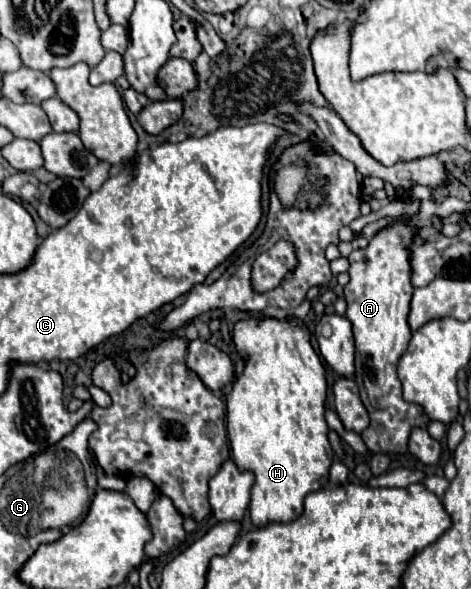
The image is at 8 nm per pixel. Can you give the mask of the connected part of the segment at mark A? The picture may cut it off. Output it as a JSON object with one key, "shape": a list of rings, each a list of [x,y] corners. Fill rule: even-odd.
{"shape":[[[404,222],[394,224],[376,234],[370,244],[350,254],[350,282],[344,286],[348,302],[346,316],[354,326],[356,338],[356,374],[360,399],[370,414],[370,426],[362,430],[362,440],[370,452],[398,452],[408,450],[408,436],[414,426],[424,426],[424,412],[420,406],[402,398],[396,366],[404,356],[412,330],[408,326],[412,284],[408,246],[416,230]]]}

